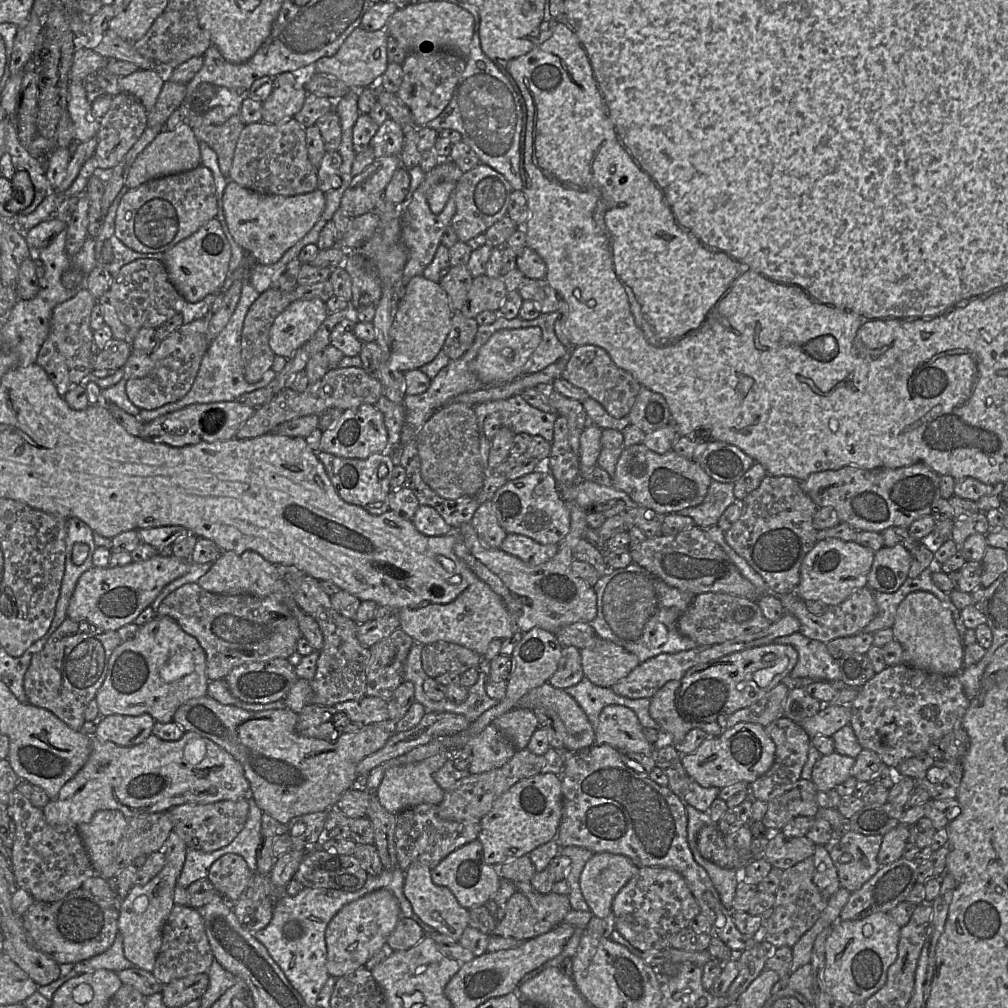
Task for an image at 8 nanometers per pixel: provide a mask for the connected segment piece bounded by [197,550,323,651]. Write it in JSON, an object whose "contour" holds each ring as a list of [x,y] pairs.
{"contour":[[[246,550],[241,554],[234,551],[222,551],[211,568],[198,579],[197,583],[212,593],[274,596],[284,603],[297,619],[302,636],[309,641],[314,650],[320,651],[323,647],[323,634],[318,623],[297,604],[288,582],[280,578],[276,565],[264,559],[259,553],[252,550]]]}

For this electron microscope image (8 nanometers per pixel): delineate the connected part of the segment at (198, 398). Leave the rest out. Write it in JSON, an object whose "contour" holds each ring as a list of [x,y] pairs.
{"contour":[[[247,279],[243,281],[237,307],[226,327],[212,340],[209,349],[201,361],[195,381],[189,392],[177,402],[166,404],[154,410],[141,410],[138,418],[142,423],[148,423],[163,415],[193,404],[237,401],[244,394],[267,387],[276,378],[277,373],[272,369],[266,371],[262,379],[256,383],[248,383],[244,378],[244,366],[241,356],[242,329],[248,310],[260,295]]]}

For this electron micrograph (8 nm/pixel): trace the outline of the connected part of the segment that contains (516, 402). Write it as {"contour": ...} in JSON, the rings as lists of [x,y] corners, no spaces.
{"contour":[[[521,395],[504,400],[483,402],[474,409],[479,429],[480,454],[486,478],[493,473],[488,463],[492,442],[484,434],[484,421],[492,413],[499,413],[502,426],[509,428],[515,434],[539,435],[550,443],[553,441],[554,423],[558,414],[547,413],[533,407]]]}

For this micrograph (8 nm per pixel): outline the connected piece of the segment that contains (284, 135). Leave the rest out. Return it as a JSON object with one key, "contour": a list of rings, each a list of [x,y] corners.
{"contour":[[[294,117],[280,123],[261,121],[246,125],[236,145],[229,181],[267,195],[295,196],[315,191],[318,187],[318,169],[312,165],[308,156],[306,128]]]}

